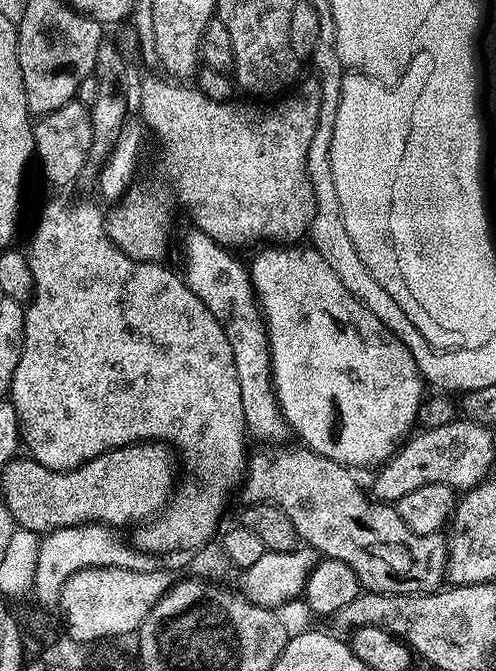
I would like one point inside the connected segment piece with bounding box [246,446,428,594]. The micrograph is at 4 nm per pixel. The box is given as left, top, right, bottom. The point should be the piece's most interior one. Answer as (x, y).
(329, 511)

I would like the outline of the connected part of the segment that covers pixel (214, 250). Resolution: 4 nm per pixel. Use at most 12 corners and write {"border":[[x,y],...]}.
{"border":[[193,230],[182,279],[234,350],[244,426],[286,432],[249,269]]}

